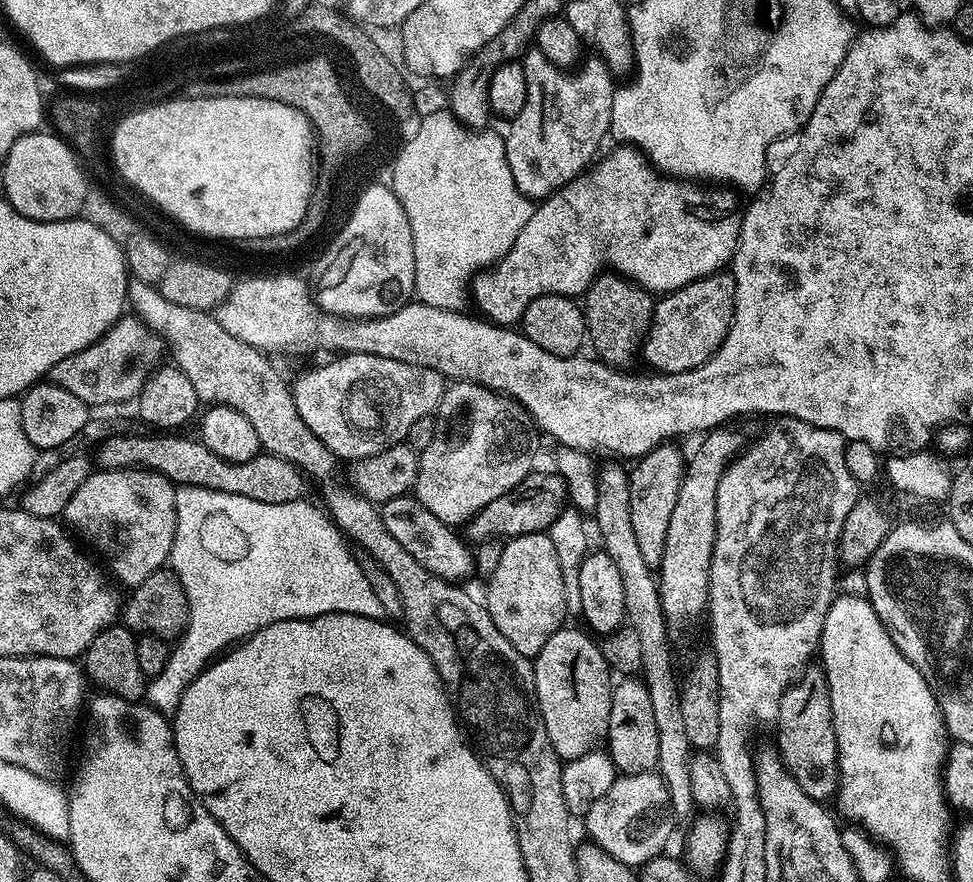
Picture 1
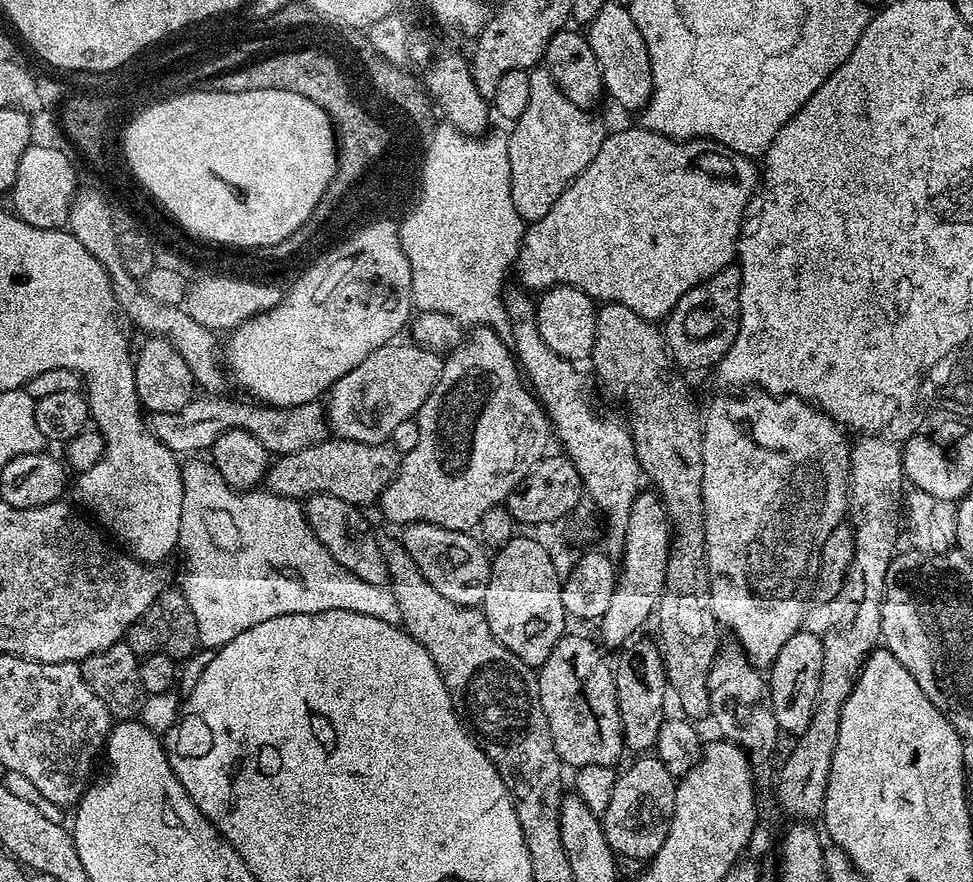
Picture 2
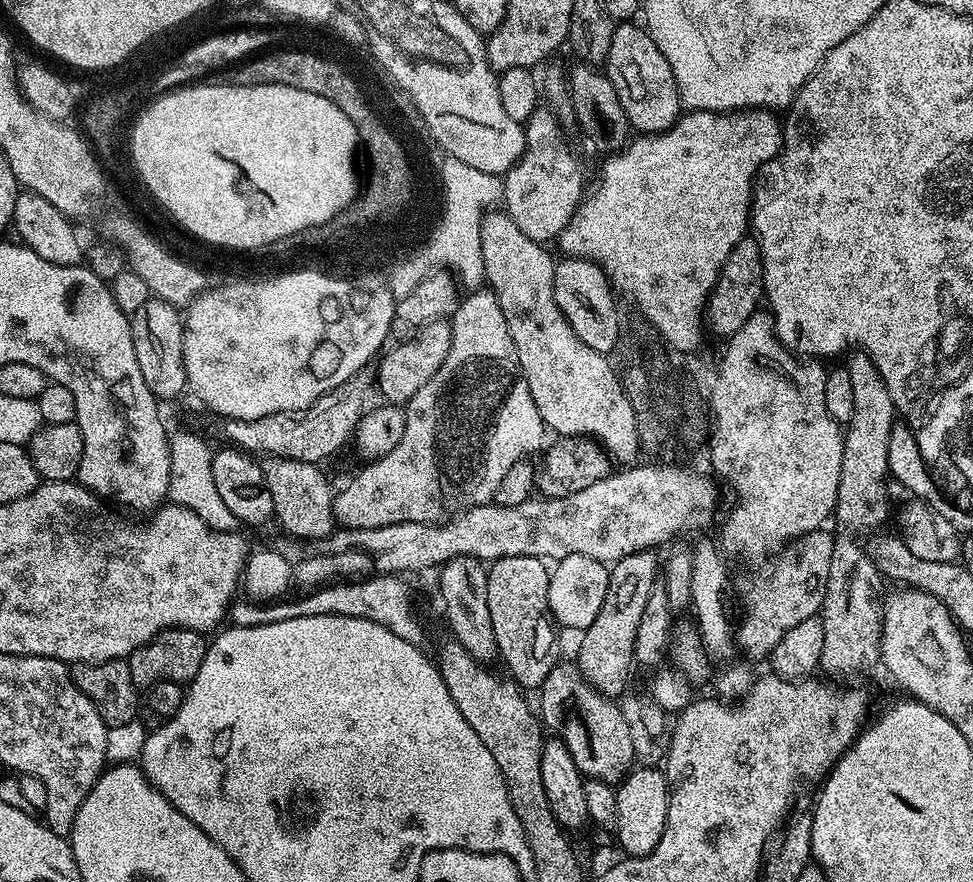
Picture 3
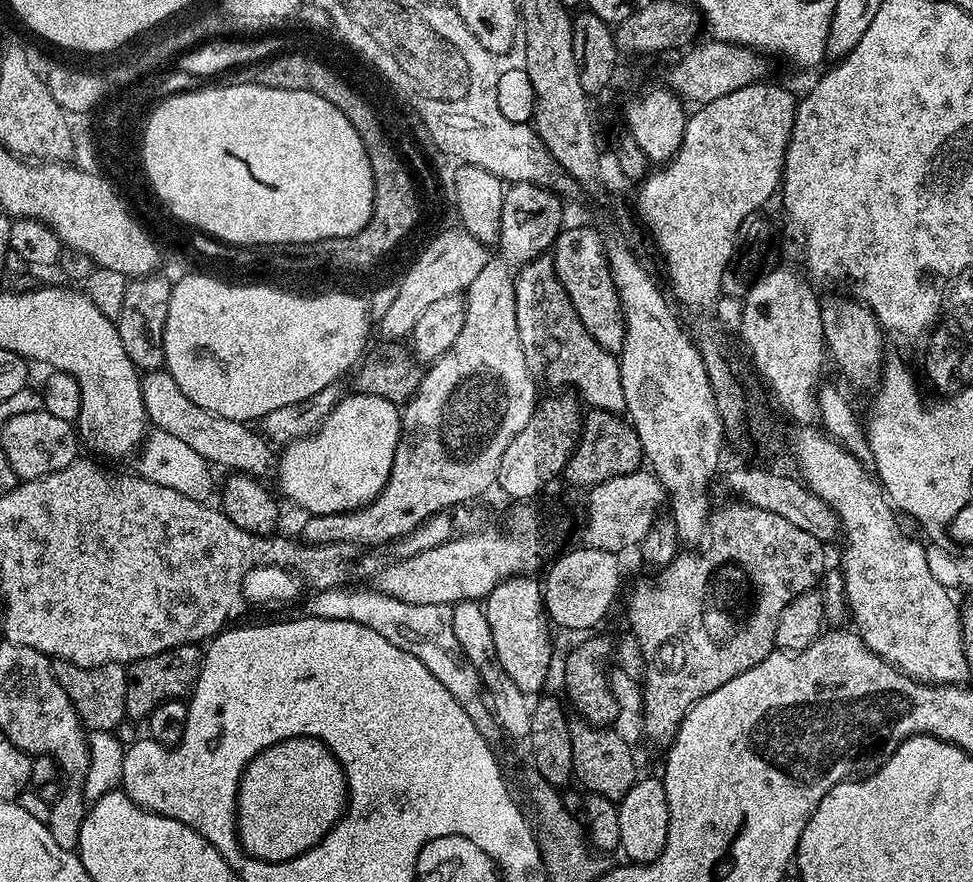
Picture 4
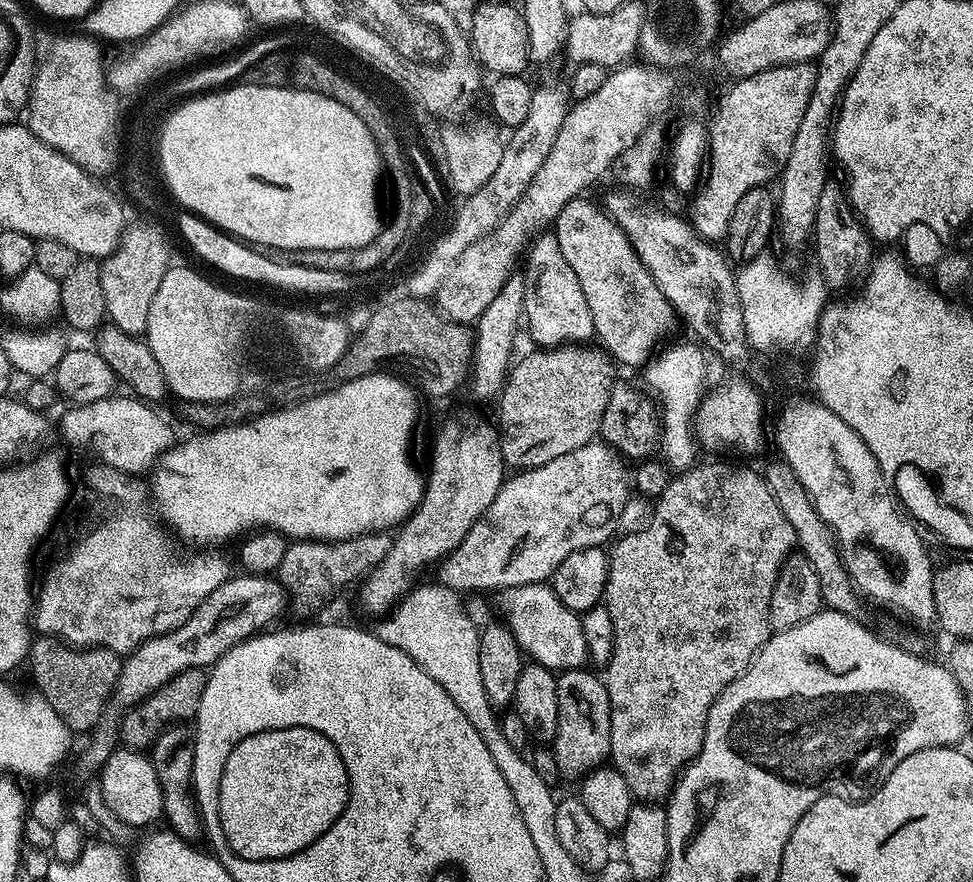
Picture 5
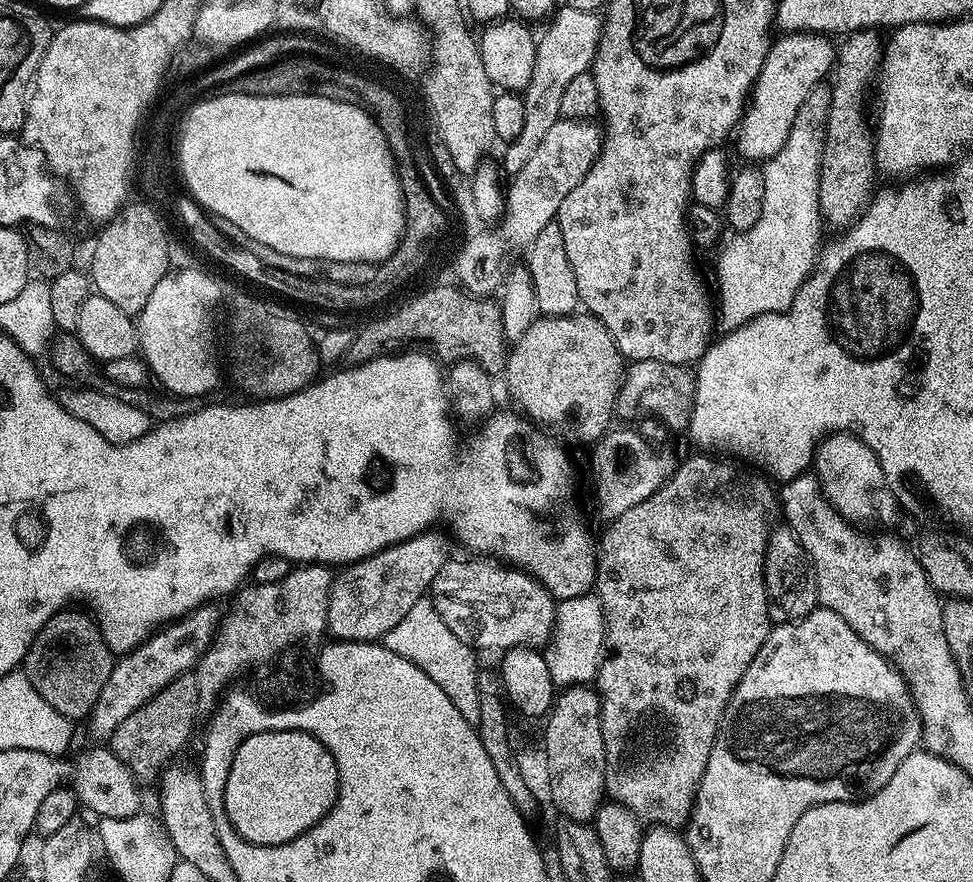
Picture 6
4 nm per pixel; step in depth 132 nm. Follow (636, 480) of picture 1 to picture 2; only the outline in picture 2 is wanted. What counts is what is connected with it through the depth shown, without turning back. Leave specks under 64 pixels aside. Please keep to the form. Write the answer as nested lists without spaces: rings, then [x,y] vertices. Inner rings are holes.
[[[642,490],[634,498],[630,510],[630,526],[626,526],[624,553],[618,557],[616,589],[610,598],[610,606],[606,606],[606,614],[602,614],[598,621],[601,641],[604,639],[612,648],[619,644],[627,645],[637,635],[635,632],[647,622],[648,615],[653,615],[660,602],[656,596],[656,588],[664,588],[666,582],[668,549],[671,547],[672,529],[663,500],[655,491]]]

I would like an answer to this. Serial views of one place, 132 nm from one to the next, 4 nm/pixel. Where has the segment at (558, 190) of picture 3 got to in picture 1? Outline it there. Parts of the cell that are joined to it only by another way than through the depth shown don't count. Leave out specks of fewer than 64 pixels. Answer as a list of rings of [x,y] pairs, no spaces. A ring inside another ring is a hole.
[[[535,50],[523,53],[526,106],[507,125],[504,142],[514,182],[533,202],[551,196],[581,175],[597,159],[604,135],[609,135],[617,90],[612,84],[614,73],[599,55],[592,54],[586,60],[575,70],[565,70],[550,63],[546,54]]]

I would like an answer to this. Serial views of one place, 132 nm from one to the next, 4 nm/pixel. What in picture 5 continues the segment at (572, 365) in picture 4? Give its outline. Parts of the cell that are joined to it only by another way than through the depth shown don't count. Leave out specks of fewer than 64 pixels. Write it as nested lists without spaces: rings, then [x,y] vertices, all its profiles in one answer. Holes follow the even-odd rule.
[[[557,255],[556,264],[540,264],[533,274],[530,290],[524,296],[523,319],[528,324],[528,332],[532,335],[533,345],[544,350],[556,350],[573,342],[588,342],[595,337],[594,318],[590,318],[590,306],[586,306],[586,294],[582,294],[582,285],[570,266],[566,266],[566,258]]]

